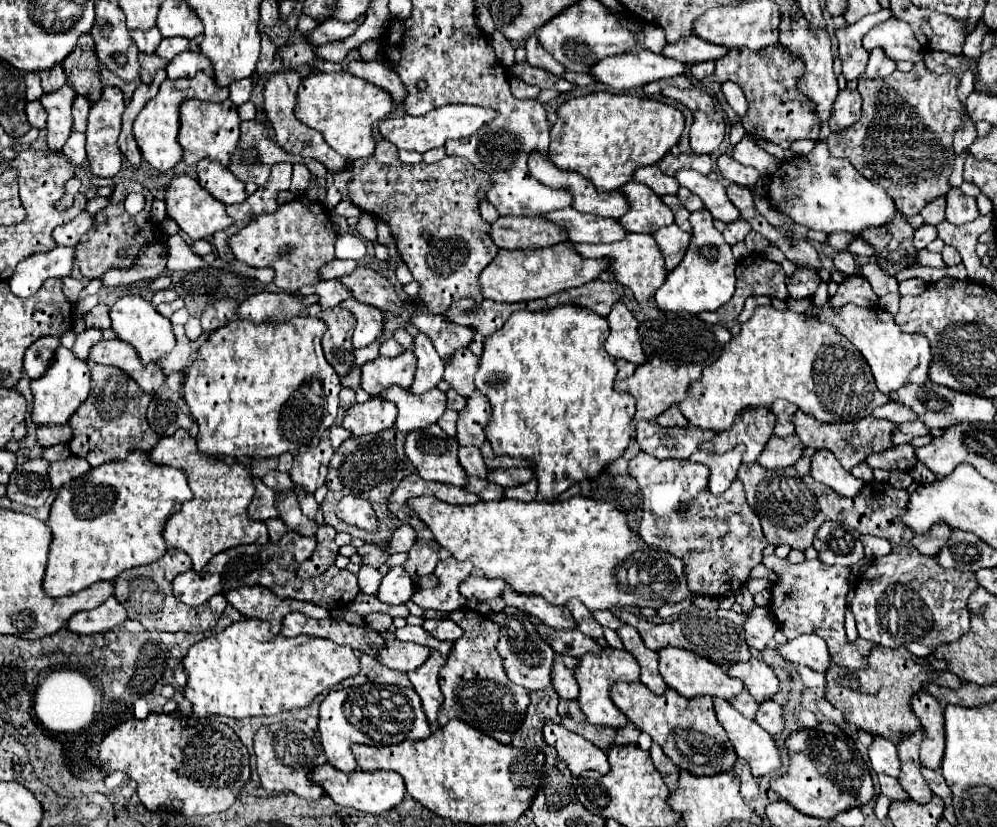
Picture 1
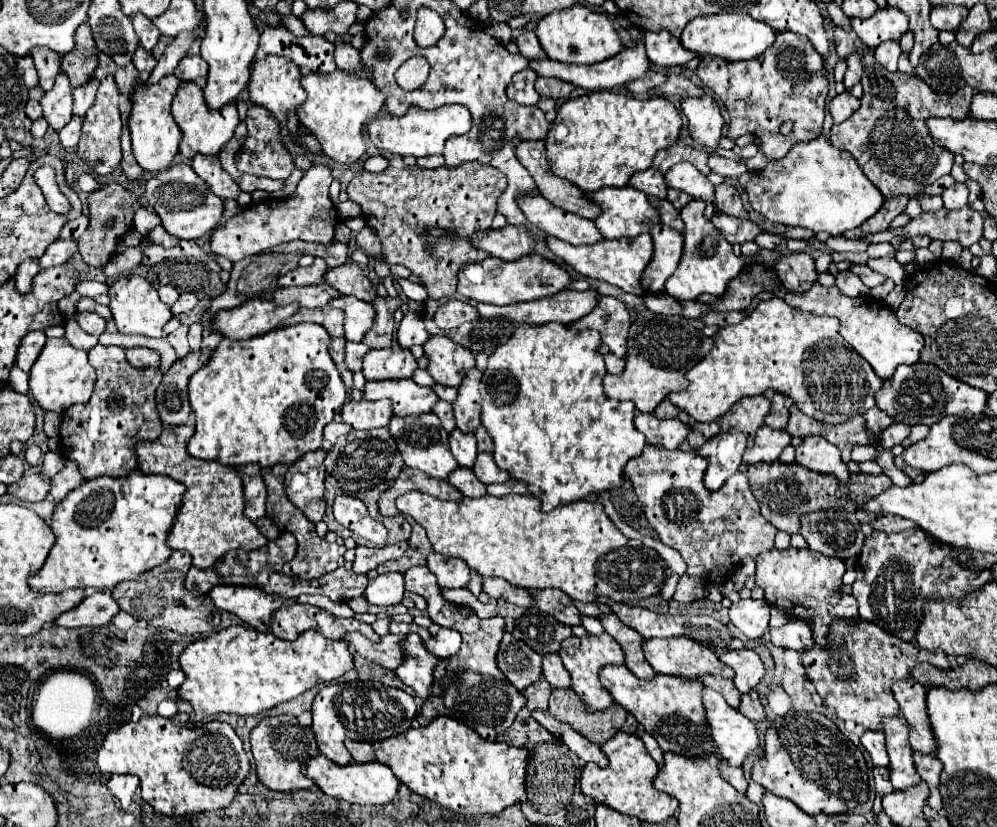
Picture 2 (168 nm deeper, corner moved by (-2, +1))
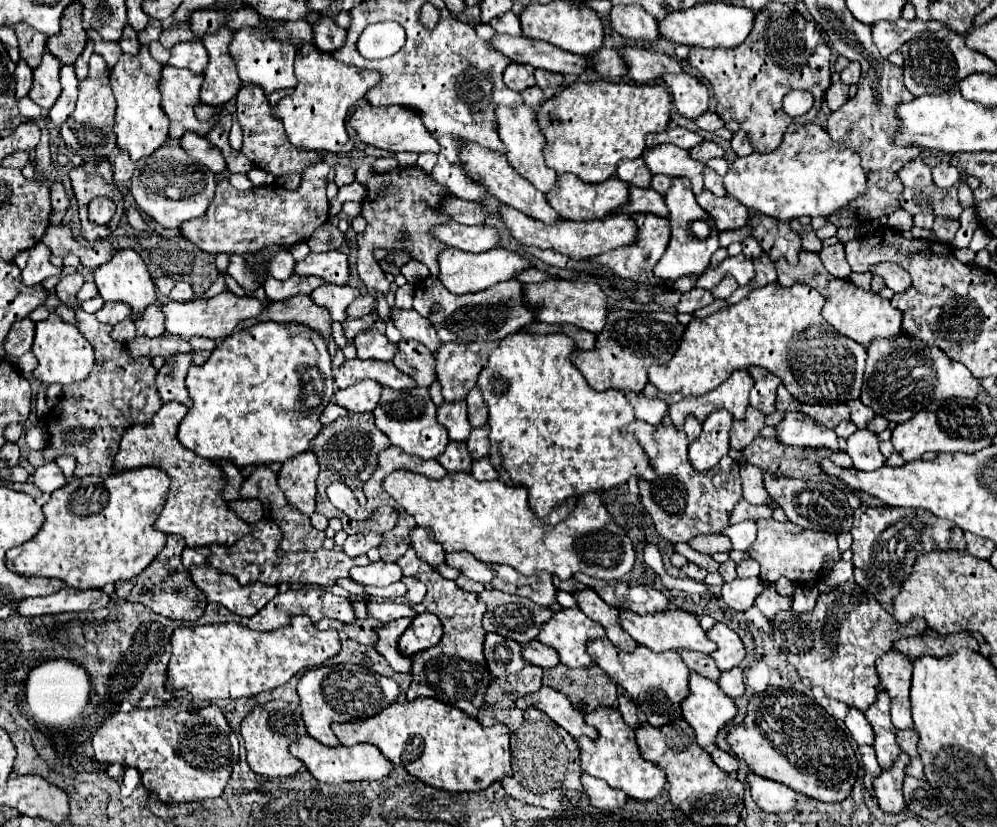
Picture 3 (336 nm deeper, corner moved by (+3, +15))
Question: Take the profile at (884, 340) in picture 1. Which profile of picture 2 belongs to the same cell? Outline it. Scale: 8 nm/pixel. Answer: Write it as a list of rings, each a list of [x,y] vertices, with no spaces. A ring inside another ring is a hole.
[[[819,282],[813,284],[813,288],[805,294],[787,292],[785,302],[797,310],[811,312],[811,314],[823,314],[823,316],[835,316],[841,322],[841,336],[847,344],[851,344],[875,370],[875,374],[883,380],[891,378],[899,364],[917,364],[921,360],[923,350],[923,336],[915,332],[913,328],[901,324],[891,308],[887,308],[881,300],[873,300],[869,296],[865,298],[849,298],[839,292],[837,286],[825,288]]]

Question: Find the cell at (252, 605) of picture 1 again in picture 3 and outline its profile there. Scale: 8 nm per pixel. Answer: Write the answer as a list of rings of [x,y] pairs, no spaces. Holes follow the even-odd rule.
[[[194,566],[188,572],[190,578],[194,578],[194,584],[204,592],[208,602],[222,604],[238,616],[254,616],[268,600],[278,594],[276,586],[266,586],[258,582],[240,586],[234,576],[226,576],[222,572],[216,572],[214,568]]]

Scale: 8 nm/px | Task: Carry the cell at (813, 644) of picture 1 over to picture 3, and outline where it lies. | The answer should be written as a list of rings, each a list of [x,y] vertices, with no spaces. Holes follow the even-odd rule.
[[[764,584],[764,590],[758,594],[756,606],[760,608],[760,612],[762,612],[766,618],[772,618],[772,616],[776,614],[776,610],[790,608],[790,598],[780,596],[780,594],[776,592],[776,584]]]

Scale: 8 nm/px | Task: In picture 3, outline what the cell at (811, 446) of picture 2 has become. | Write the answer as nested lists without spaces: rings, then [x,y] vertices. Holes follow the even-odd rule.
[[[786,412],[784,420],[776,426],[778,440],[792,446],[826,446],[838,450],[838,436],[834,430],[822,428],[802,412]]]

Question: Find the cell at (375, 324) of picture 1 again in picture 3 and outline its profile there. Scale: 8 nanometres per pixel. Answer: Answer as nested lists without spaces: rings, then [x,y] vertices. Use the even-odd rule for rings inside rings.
[[[322,284],[318,286],[310,298],[314,300],[314,304],[320,304],[322,308],[326,308],[330,312],[330,318],[336,322],[344,322],[346,320],[346,306],[360,296],[360,292],[352,286],[336,286],[336,284]]]

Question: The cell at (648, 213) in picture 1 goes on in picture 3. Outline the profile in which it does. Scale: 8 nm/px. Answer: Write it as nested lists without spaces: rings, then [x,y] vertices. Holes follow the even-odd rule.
[[[566,174],[566,176],[558,176],[554,190],[550,190],[546,194],[546,200],[558,212],[558,216],[562,216],[564,220],[594,220],[594,218],[604,218],[604,216],[612,214],[616,208],[620,208],[622,204],[626,204],[628,186],[626,186],[626,182],[618,180],[616,176],[612,176],[610,180],[604,180],[604,182],[598,182],[598,184],[586,184],[586,182],[578,180],[578,176]]]

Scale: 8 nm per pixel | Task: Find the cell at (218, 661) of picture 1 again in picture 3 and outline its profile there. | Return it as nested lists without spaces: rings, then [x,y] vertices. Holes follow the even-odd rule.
[[[292,616],[290,624],[270,632],[254,632],[242,624],[210,624],[210,626],[192,626],[192,628],[176,628],[172,634],[172,654],[168,664],[166,690],[186,690],[192,694],[196,704],[218,700],[218,698],[252,698],[264,690],[278,688],[286,684],[300,670],[308,670],[314,666],[322,666],[328,658],[340,652],[338,646],[338,630],[318,630],[308,616]]]

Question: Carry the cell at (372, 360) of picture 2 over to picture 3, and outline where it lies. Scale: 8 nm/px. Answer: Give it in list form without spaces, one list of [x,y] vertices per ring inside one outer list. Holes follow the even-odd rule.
[[[366,330],[362,334],[358,334],[354,340],[358,358],[368,360],[368,358],[376,358],[376,360],[392,360],[396,354],[396,344],[392,344],[382,332],[378,330]]]

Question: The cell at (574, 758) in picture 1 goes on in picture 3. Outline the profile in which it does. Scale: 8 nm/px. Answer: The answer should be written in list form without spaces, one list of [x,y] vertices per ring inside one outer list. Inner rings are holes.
[[[542,686],[538,692],[518,698],[516,700],[518,708],[526,708],[526,706],[534,706],[538,710],[542,710],[544,714],[548,714],[558,726],[562,726],[570,736],[574,736],[576,740],[580,736],[588,736],[588,738],[598,738],[596,728],[588,726],[582,718],[582,714],[572,706],[572,702],[566,698],[566,694],[552,690],[548,686]]]

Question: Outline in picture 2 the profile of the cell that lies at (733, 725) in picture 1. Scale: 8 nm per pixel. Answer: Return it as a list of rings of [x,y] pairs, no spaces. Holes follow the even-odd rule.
[[[711,688],[703,690],[703,704],[707,710],[711,738],[715,740],[719,754],[729,762],[729,766],[741,768],[747,756],[761,750],[755,724],[739,710],[731,708],[721,694]]]

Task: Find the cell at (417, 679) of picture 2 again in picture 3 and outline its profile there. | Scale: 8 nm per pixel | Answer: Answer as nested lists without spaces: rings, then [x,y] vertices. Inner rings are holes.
[[[398,618],[392,622],[386,622],[380,630],[376,628],[378,642],[374,648],[378,654],[386,658],[386,662],[394,668],[394,672],[410,672],[410,658],[404,658],[398,650],[398,638],[404,634],[404,630],[412,624],[412,618]]]

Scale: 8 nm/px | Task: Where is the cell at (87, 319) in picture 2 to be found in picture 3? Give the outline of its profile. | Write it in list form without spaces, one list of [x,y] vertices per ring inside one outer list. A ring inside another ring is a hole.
[[[74,272],[74,274],[68,274],[68,276],[60,276],[60,282],[56,284],[56,294],[70,308],[78,308],[76,292],[82,288],[82,284],[84,284],[84,276],[80,272]]]

